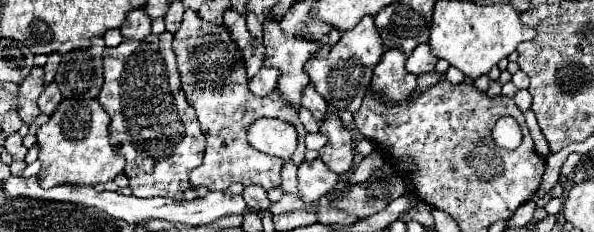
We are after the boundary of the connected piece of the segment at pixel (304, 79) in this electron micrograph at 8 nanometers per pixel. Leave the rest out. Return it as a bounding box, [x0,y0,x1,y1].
[264,20,320,108]

